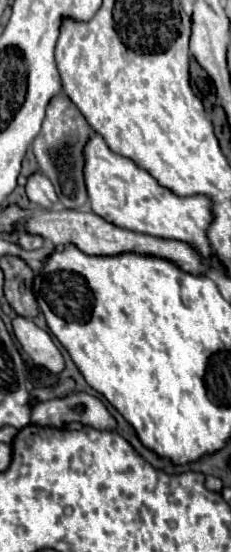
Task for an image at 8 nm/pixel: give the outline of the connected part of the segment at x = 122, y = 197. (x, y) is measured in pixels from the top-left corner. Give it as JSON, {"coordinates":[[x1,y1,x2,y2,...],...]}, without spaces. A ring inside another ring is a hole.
{"coordinates":[[94,134,86,144,86,166,84,166,86,188,90,196,92,212,102,216,120,228,150,234,166,240,180,240,190,244,204,262,212,258,212,246,208,240,208,228,214,220,212,200,204,194,178,196,172,190,158,184,158,180,134,160,120,156,108,148,102,136]]}

